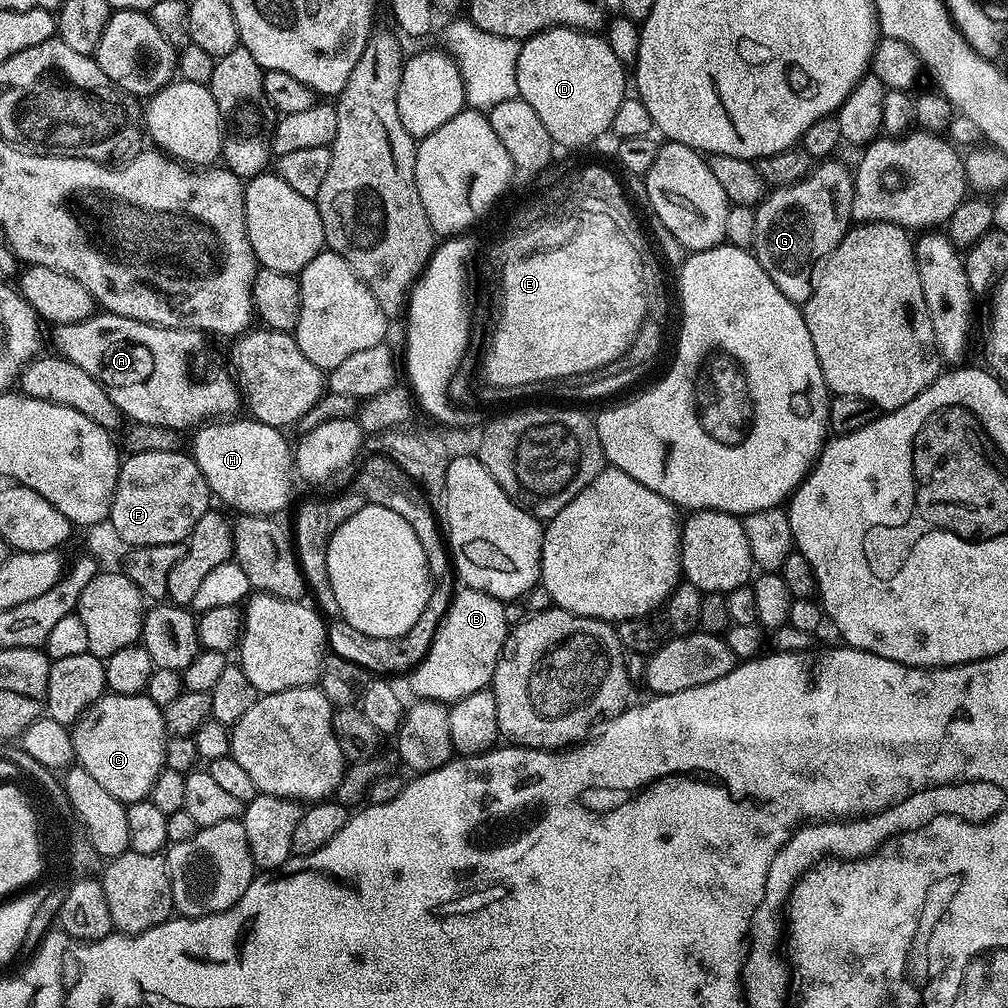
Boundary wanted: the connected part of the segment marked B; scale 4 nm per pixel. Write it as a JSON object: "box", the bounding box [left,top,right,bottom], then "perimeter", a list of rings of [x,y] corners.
{"box":[410,588,509,702],"perimeter":[[[473,588],[457,591],[424,660],[410,673],[413,697],[455,702],[489,687],[509,631],[501,601]]]}

